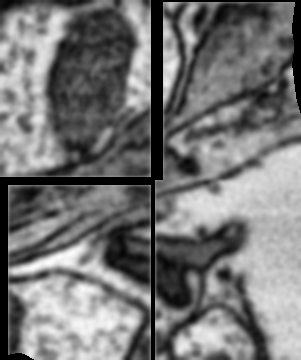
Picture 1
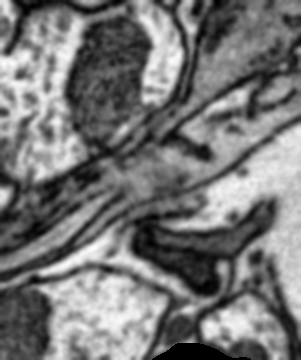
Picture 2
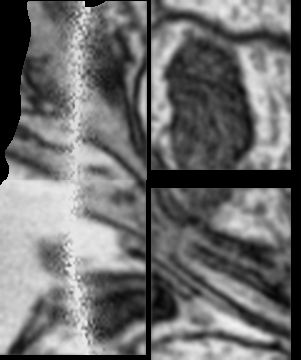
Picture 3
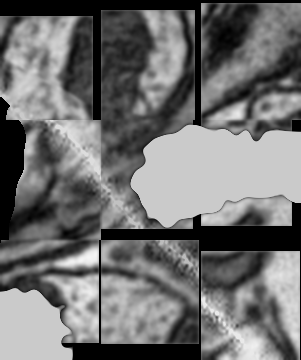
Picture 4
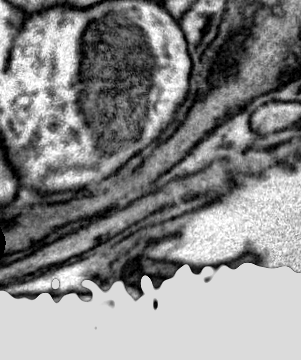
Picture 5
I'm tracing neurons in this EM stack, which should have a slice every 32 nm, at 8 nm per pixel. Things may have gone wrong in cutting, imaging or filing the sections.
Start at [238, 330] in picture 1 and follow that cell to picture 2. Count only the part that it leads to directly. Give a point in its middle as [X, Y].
[247, 330]

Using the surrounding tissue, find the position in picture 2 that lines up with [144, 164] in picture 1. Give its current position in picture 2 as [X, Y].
[171, 158]

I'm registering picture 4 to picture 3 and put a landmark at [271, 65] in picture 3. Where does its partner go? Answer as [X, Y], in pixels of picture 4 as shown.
[44, 31]

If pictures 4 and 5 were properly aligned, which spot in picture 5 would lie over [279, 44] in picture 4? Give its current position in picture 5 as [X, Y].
[275, 63]

